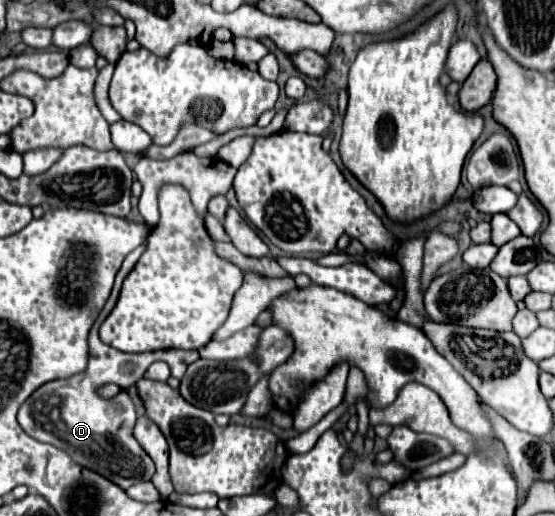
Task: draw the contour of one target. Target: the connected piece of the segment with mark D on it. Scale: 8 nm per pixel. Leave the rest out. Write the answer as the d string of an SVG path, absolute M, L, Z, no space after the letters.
M147 238L145 242L131 252L122 263L119 274L115 277L115 286L111 291L107 304L103 307L99 316L95 320L88 338L89 344L89 366L85 372L81 374L75 374L71 378L65 378L65 380L53 380L53 382L47 382L43 384L41 388L37 388L25 402L23 406L19 408L19 414L17 414L17 420L21 424L21 428L33 436L35 440L41 440L41 442L47 442L47 444L53 444L57 448L63 448L63 450L69 450L69 454L73 456L73 460L89 470L95 470L99 472L101 476L107 476L111 482L115 482L117 486L121 486L123 490L141 482L141 480L151 480L151 476L155 474L155 464L153 460L149 458L149 454L139 446L139 442L133 438L133 426L135 426L135 420L137 420L137 412L135 412L135 404L133 402L123 402L123 398L103 398L99 394L99 388L105 386L105 384L135 384L137 380L143 378L145 370L157 362L157 360L163 360L169 364L171 368L171 376L175 378L183 378L187 366L193 362L193 360L199 360L199 352L187 352L187 350L157 350L157 352L143 352L143 354L127 354L127 352L121 352L111 346L104 344L99 337L99 328L103 324L104 320L109 316L110 312L115 307L117 302L117 296L120 294L120 290L125 280L125 276L133 270L133 266L137 264L140 256L145 251L147 246Z

